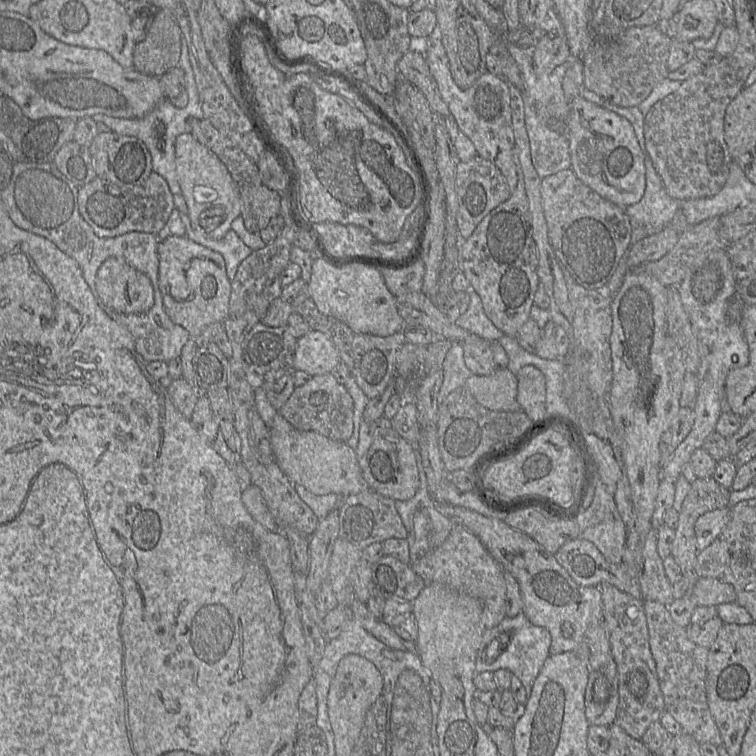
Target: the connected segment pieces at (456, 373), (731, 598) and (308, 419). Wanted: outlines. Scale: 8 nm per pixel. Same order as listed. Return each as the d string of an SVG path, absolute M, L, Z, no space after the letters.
M452 343L447 350L442 363L443 382L437 398L439 405L452 391L465 385L467 378L473 375L465 365L463 350L460 343Z
M698 577L689 593L697 606L717 606L737 601L736 592L729 583L712 577Z
M332 372L312 376L305 384L296 387L279 413L300 431L314 431L342 442L347 442L354 433L353 399Z

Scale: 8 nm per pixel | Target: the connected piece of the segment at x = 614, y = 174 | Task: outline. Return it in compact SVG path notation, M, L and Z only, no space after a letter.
M583 96L568 106L570 129L570 169L586 186L619 207L637 203L646 188L646 153L637 139L632 124L624 117L600 107Z

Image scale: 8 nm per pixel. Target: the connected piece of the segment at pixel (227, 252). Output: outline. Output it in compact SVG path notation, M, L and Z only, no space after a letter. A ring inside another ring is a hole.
M187 213L180 215L186 229L186 236L190 240L222 255L225 261L226 274L231 281L236 274L239 264L253 250L246 246L232 230L228 231L221 239L211 239L200 234L192 227Z

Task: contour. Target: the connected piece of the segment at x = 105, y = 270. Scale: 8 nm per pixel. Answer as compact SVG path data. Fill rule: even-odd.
M109 258L96 276L95 296L122 314L144 313L155 301L153 280L123 258Z

